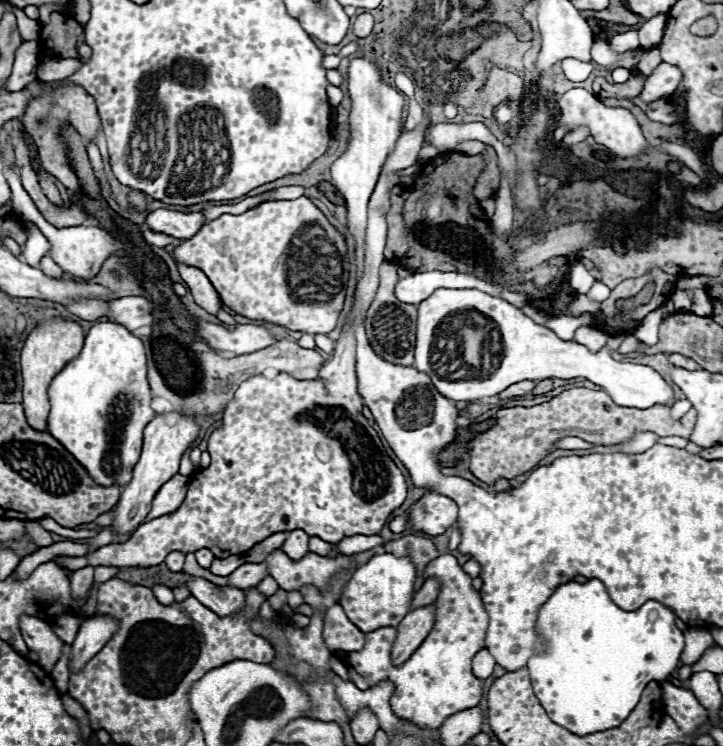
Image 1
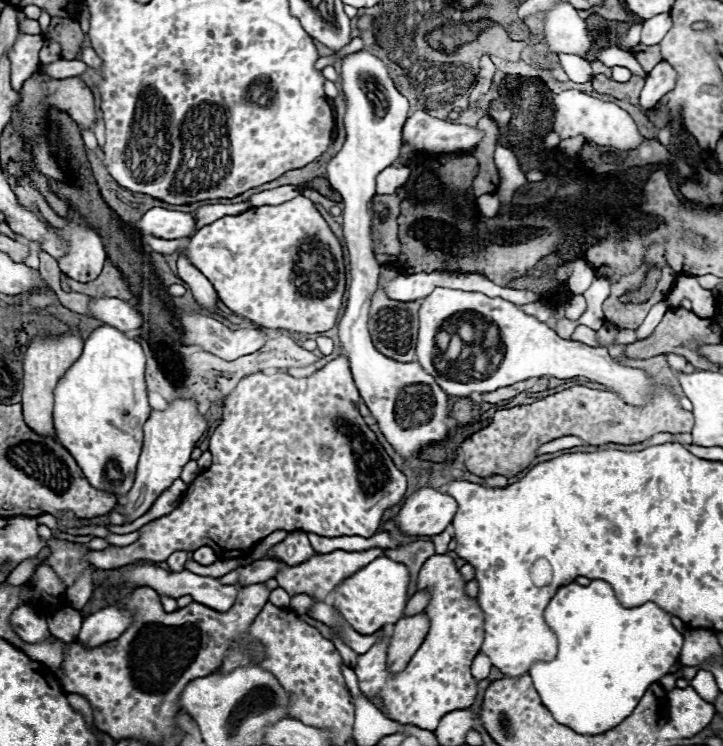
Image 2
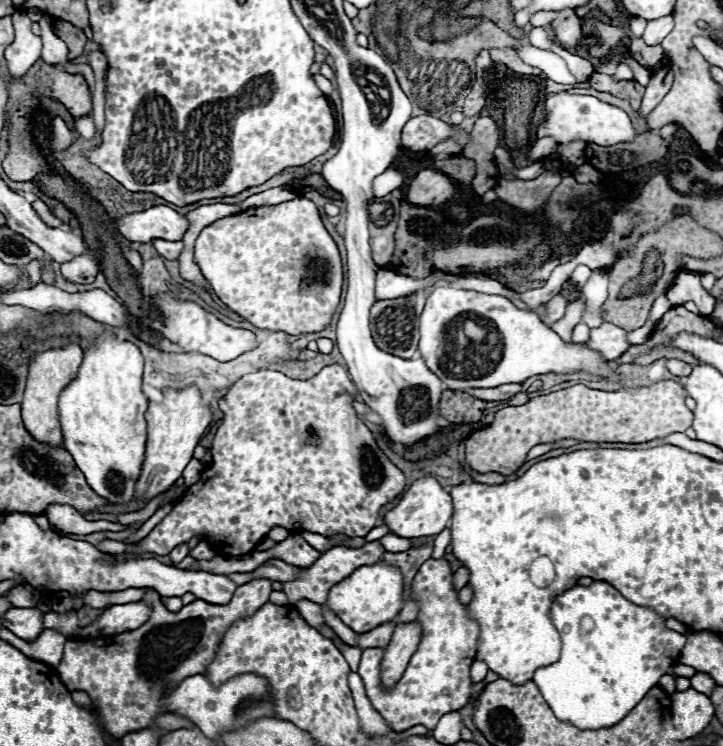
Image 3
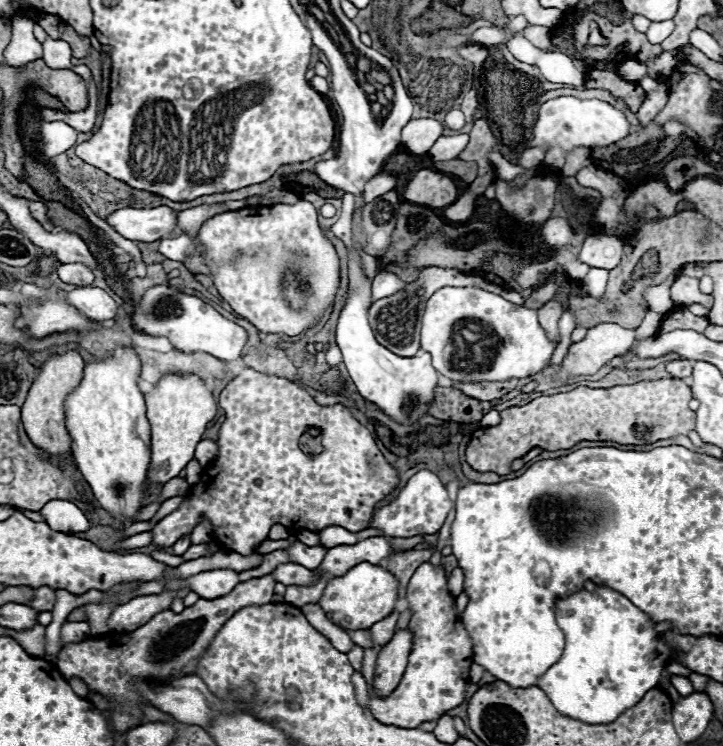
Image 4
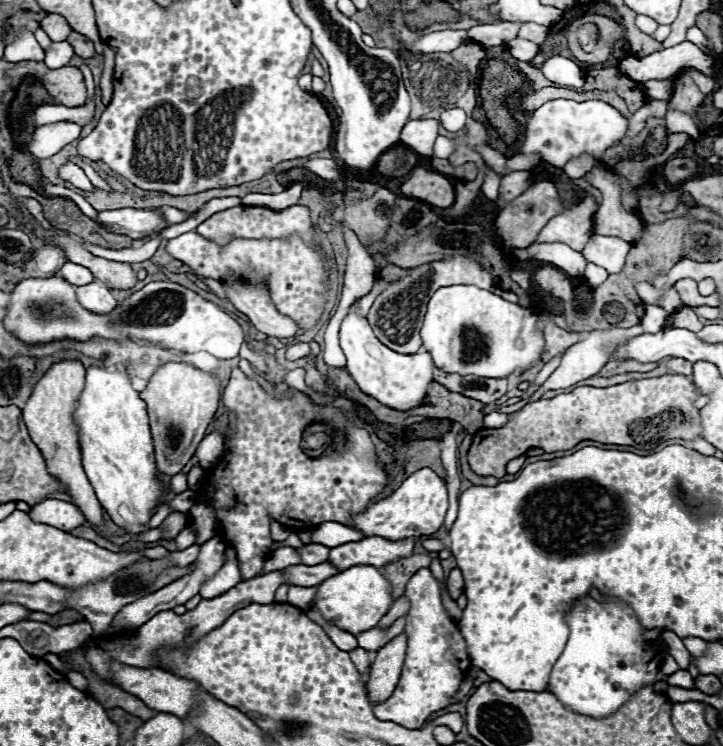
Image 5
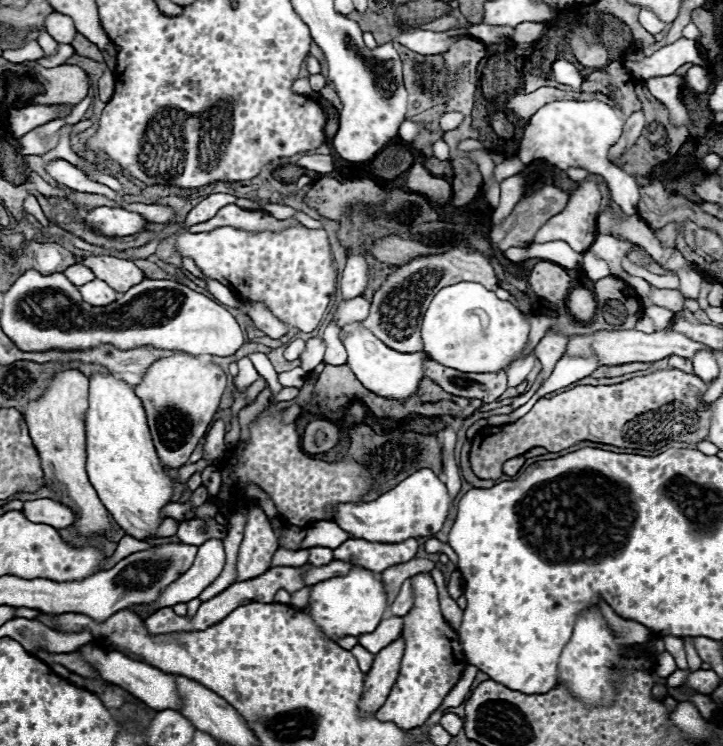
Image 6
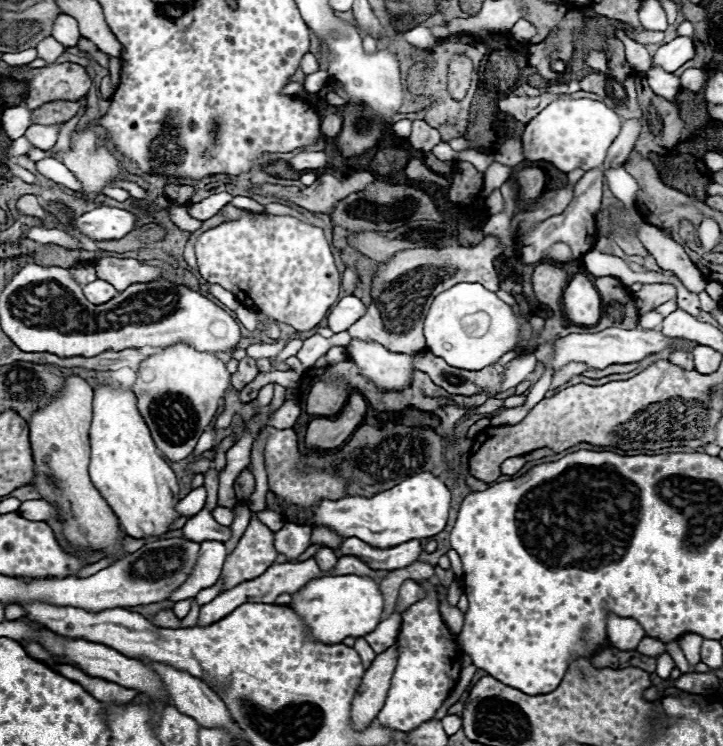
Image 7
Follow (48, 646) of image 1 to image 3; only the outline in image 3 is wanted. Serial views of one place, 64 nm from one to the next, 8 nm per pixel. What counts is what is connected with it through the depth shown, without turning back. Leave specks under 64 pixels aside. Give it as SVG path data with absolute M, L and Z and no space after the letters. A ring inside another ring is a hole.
M10 608L4 614L4 626L12 630L22 640L36 640L44 626L42 626L44 612L38 608Z

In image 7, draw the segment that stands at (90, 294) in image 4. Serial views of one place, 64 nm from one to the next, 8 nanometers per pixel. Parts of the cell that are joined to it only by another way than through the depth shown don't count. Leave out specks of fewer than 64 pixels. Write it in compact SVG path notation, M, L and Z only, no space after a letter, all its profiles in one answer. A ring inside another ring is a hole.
M94 280L94 282L86 284L82 290L84 290L84 296L94 304L104 304L110 298L114 298L114 294L118 294L118 290L114 290L114 286L110 286L104 280Z

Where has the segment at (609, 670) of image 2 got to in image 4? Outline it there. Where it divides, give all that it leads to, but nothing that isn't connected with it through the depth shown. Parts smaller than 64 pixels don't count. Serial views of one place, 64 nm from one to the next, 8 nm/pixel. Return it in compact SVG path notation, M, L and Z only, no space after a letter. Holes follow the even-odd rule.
M596 586L594 592L578 590L560 598L556 602L556 622L566 636L564 654L538 678L538 686L562 716L590 724L614 722L614 718L640 702L660 682L672 650L690 650L696 642L694 636L676 632L674 640L668 642L666 634L656 634L656 622L646 612L608 586Z

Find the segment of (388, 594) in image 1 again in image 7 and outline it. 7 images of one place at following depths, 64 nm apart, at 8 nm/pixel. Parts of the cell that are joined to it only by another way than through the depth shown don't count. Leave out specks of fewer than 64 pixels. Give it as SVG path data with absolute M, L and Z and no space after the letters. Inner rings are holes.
M358 574L324 576L310 580L300 592L296 592L292 596L290 608L306 622L314 640L324 644L340 644L346 636L366 636L378 626L384 598L374 578Z

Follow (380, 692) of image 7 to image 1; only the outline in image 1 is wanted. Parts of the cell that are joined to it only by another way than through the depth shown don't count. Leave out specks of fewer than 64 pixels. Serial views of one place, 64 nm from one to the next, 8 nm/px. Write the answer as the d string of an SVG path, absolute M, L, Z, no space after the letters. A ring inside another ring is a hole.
M428 604L416 610L410 610L406 618L398 624L398 636L392 646L392 662L402 664L406 662L414 650L424 642L424 638L430 634L436 622L434 614L436 604Z

